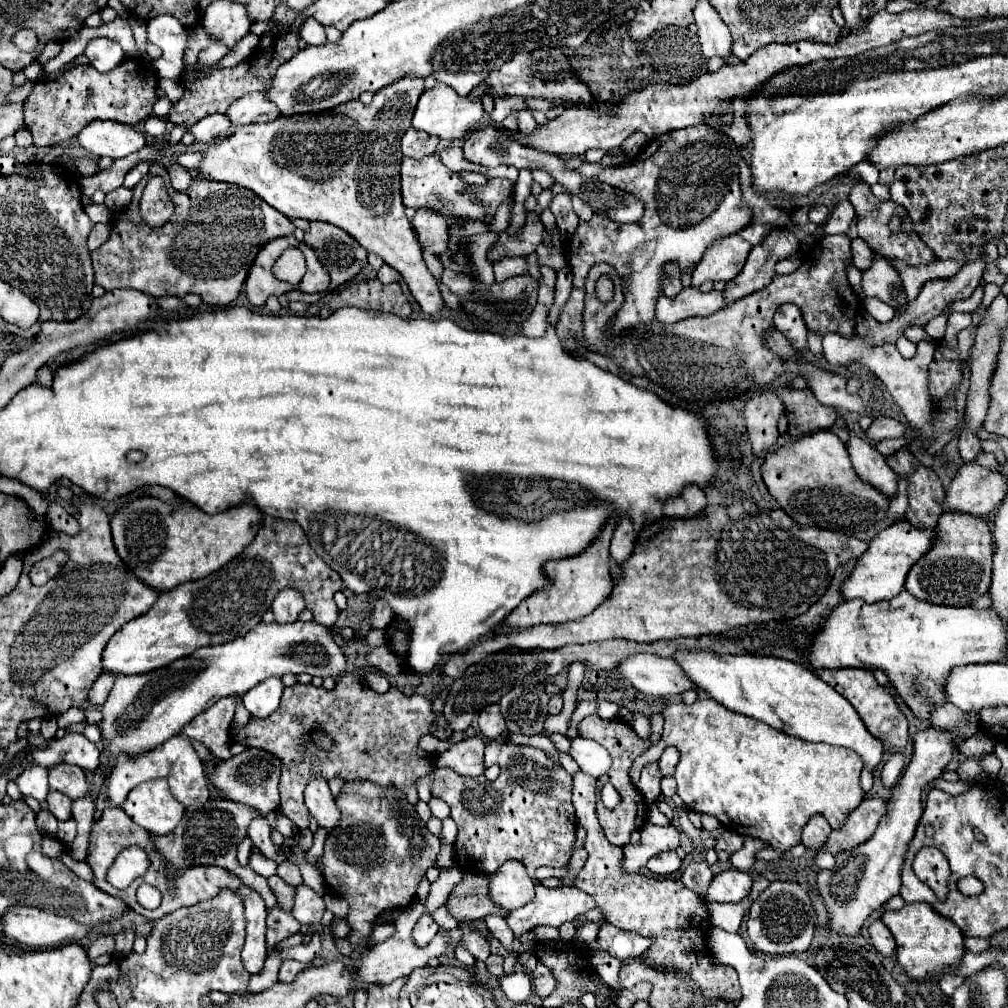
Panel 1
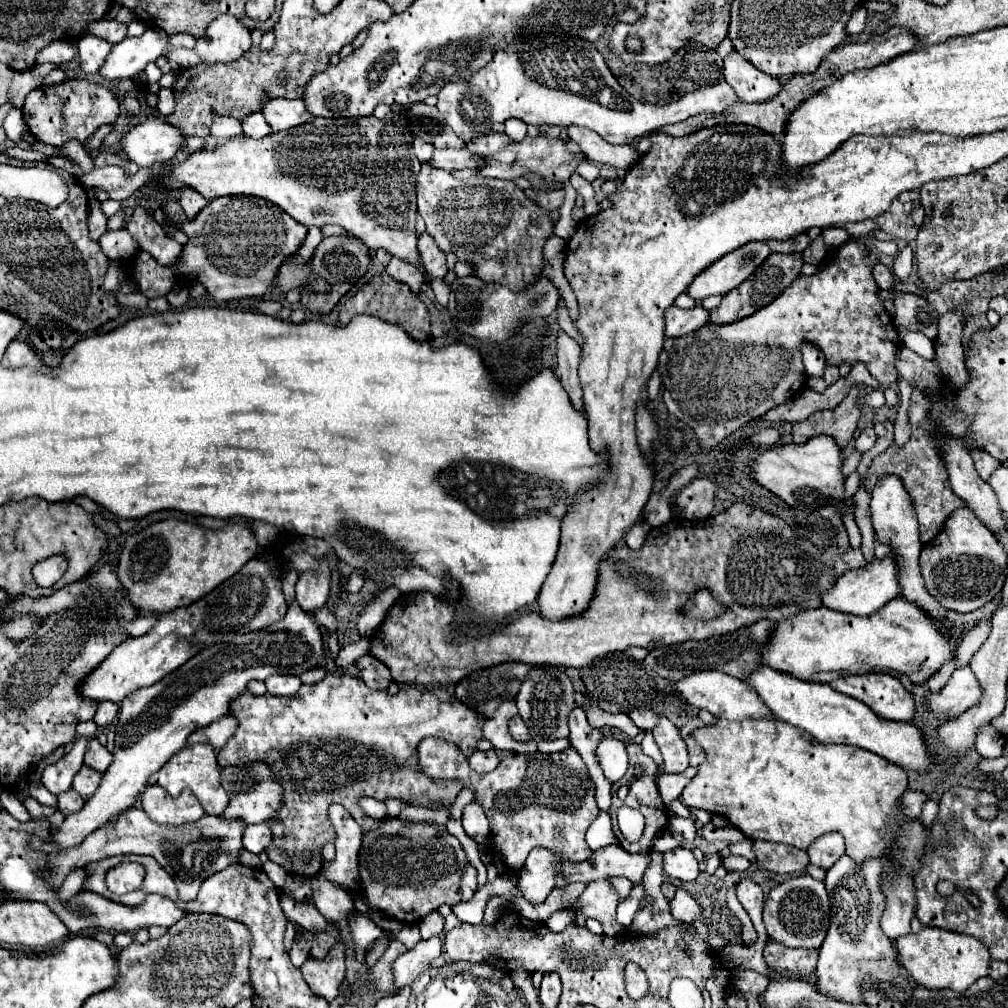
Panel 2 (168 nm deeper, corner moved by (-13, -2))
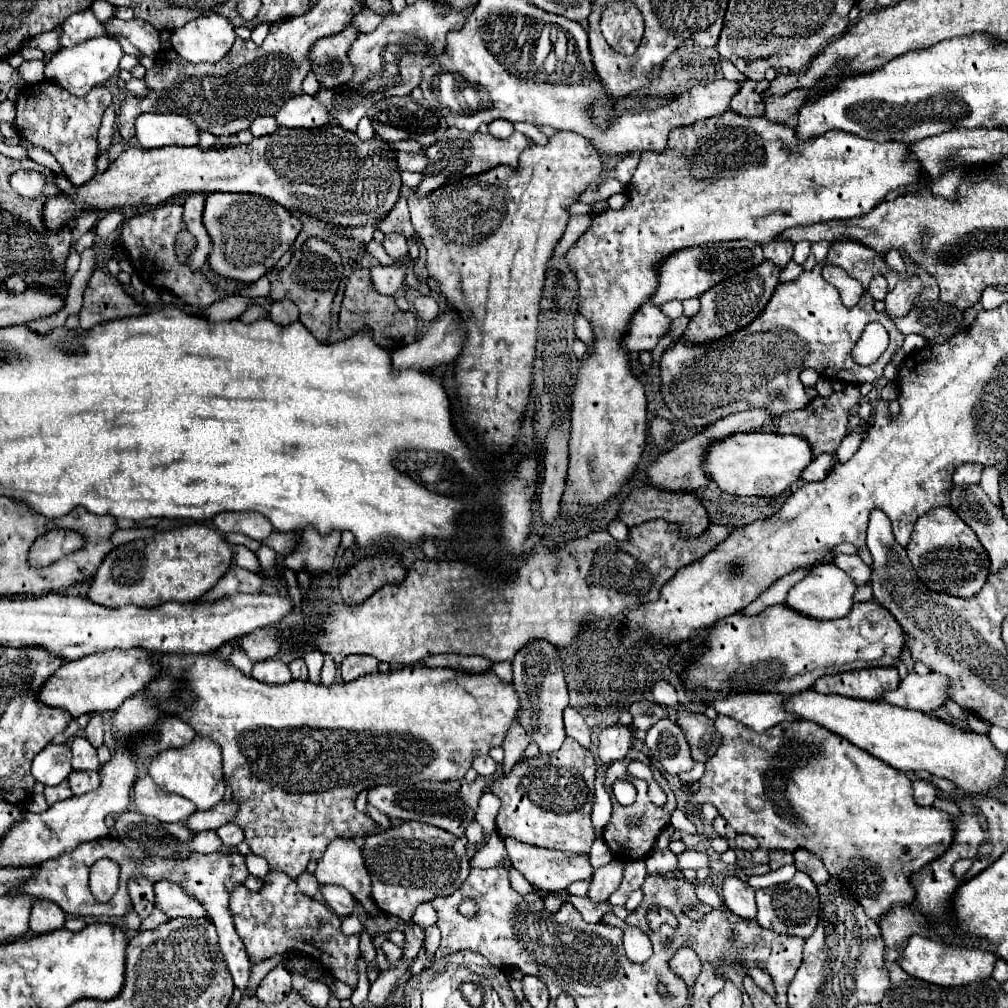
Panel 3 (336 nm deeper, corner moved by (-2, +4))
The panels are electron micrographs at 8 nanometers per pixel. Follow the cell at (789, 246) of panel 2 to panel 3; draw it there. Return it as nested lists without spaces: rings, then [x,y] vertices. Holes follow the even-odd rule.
[[[773,240],[763,244],[765,258],[773,262],[777,268],[785,268],[793,256],[793,244],[787,240]]]

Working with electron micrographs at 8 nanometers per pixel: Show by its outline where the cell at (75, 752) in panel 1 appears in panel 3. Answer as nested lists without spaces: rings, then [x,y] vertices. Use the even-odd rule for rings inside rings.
[[[75,736],[71,742],[73,750],[73,770],[85,772],[85,770],[99,770],[97,750],[87,742],[87,738]]]

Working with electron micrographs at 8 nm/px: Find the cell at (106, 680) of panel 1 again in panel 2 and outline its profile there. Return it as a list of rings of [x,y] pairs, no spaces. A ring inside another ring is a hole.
[[[100,702],[98,712],[94,716],[94,722],[98,726],[110,726],[114,722],[116,714],[118,714],[118,704],[114,704],[114,702]]]

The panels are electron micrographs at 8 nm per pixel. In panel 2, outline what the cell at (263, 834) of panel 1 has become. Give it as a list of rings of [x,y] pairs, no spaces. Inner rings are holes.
[[[266,822],[246,826],[242,842],[244,842],[246,850],[250,850],[254,854],[260,854],[262,850],[268,848],[268,844],[272,844],[272,830],[270,830],[270,826]]]

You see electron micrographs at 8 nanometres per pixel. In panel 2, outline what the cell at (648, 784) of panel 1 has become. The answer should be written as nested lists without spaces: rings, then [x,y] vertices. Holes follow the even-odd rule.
[[[660,716],[652,732],[664,758],[664,770],[672,774],[684,772],[688,768],[688,754],[686,754],[686,744],[678,734],[678,728],[666,716]]]

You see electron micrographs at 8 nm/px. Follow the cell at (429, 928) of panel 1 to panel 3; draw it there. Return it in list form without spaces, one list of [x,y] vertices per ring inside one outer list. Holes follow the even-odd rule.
[[[401,958],[401,960],[397,960],[397,968],[379,972],[379,978],[371,984],[371,990],[369,990],[369,998],[367,998],[369,1000],[369,1006],[383,1006],[385,1004],[385,1000],[387,1000],[393,984],[399,982],[401,974],[409,968],[409,964],[411,964],[411,960],[405,962]]]

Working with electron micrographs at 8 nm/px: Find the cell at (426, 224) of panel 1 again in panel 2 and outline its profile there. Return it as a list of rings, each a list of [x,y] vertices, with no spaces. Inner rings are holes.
[[[428,232],[420,234],[418,240],[418,252],[422,256],[422,264],[424,264],[424,272],[428,278],[444,278],[448,268],[446,268],[446,254],[436,246],[434,238]]]

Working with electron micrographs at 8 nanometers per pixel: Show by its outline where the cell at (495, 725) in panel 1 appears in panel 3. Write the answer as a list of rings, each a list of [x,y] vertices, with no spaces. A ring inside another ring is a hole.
[[[513,722],[513,726],[509,728],[509,734],[505,736],[503,742],[503,750],[505,750],[505,762],[503,762],[503,774],[509,774],[511,768],[517,764],[517,760],[521,758],[521,754],[525,752],[525,748],[531,744],[531,736],[527,736],[525,728],[521,728],[519,722]]]

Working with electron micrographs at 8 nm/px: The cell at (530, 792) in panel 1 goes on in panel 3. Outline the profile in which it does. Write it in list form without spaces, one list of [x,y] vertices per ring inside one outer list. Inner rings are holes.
[[[565,738],[563,746],[553,756],[541,754],[537,758],[517,762],[509,776],[491,784],[491,792],[501,800],[497,814],[499,836],[511,836],[533,846],[589,854],[591,844],[595,842],[591,826],[595,770],[597,766],[591,752],[571,738]]]

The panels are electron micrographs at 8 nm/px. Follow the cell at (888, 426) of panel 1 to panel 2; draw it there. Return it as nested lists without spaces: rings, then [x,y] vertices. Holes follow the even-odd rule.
[[[866,428],[866,430],[862,430],[862,434],[856,438],[856,450],[860,450],[860,452],[866,452],[866,450],[870,450],[874,444],[876,444],[876,432],[872,430],[872,428]]]

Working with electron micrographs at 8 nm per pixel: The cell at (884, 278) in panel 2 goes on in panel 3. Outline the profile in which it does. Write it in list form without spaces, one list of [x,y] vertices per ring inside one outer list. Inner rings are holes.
[[[875,276],[869,284],[869,294],[873,296],[873,300],[883,300],[887,294],[887,280],[883,276]]]

